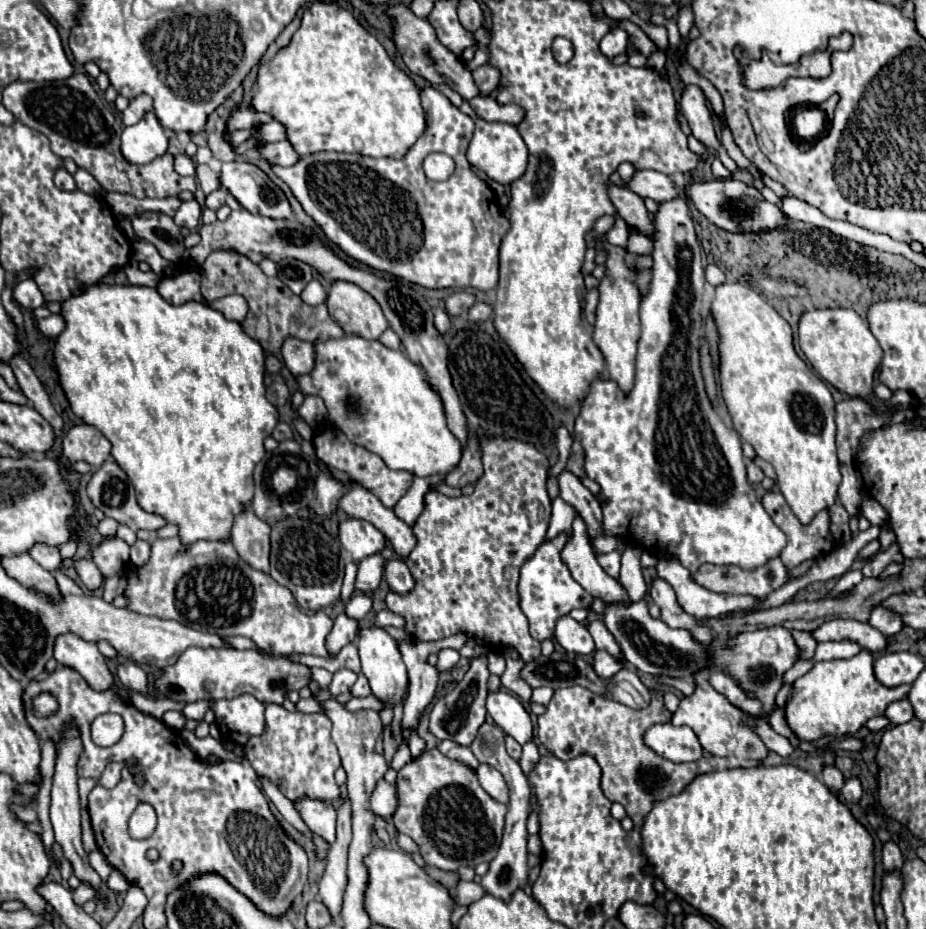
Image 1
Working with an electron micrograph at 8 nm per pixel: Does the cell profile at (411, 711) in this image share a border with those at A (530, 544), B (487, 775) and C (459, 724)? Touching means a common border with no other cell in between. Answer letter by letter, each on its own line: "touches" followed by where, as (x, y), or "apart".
A: touches (441, 639)
B: apart
C: touches (432, 703)

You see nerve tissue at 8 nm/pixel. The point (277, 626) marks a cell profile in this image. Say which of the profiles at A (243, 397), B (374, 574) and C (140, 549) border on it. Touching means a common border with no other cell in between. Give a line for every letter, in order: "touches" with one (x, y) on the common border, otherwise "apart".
A: touches (208, 539)
B: apart
C: touches (148, 558)

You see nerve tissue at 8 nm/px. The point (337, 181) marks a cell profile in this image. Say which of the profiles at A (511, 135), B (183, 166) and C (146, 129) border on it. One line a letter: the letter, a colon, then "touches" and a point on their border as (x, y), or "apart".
A: touches (471, 136)
B: apart
C: apart

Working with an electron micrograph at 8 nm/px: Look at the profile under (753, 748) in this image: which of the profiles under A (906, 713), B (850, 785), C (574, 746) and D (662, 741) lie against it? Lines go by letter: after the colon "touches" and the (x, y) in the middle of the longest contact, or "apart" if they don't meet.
A: apart
B: apart
C: touches (733, 757)
D: touches (693, 733)

